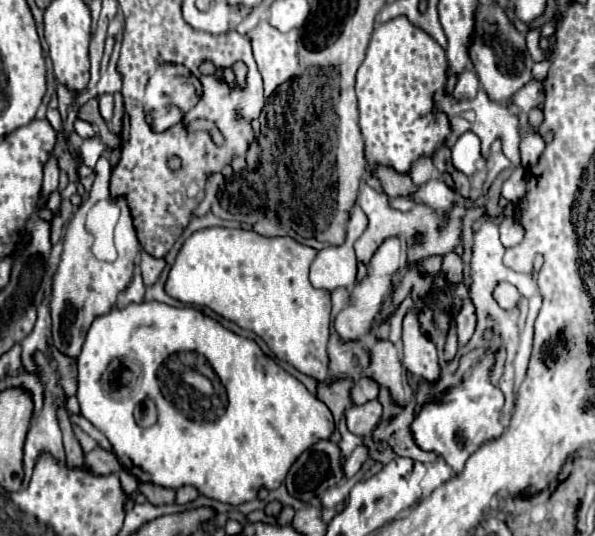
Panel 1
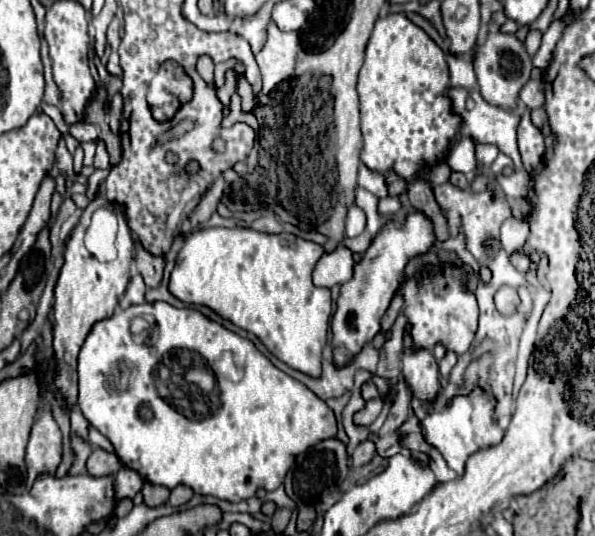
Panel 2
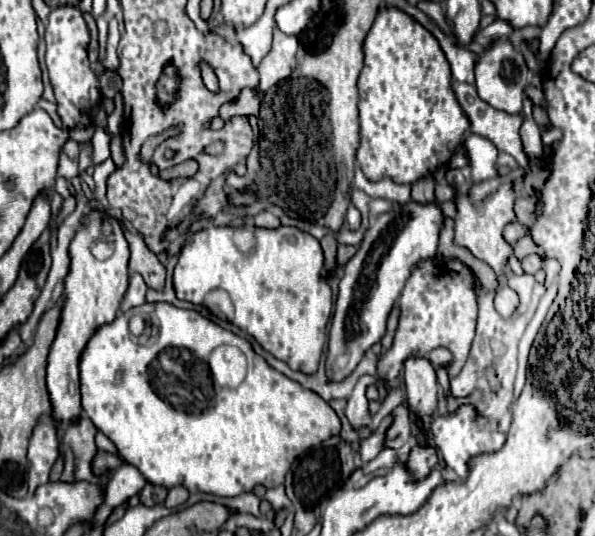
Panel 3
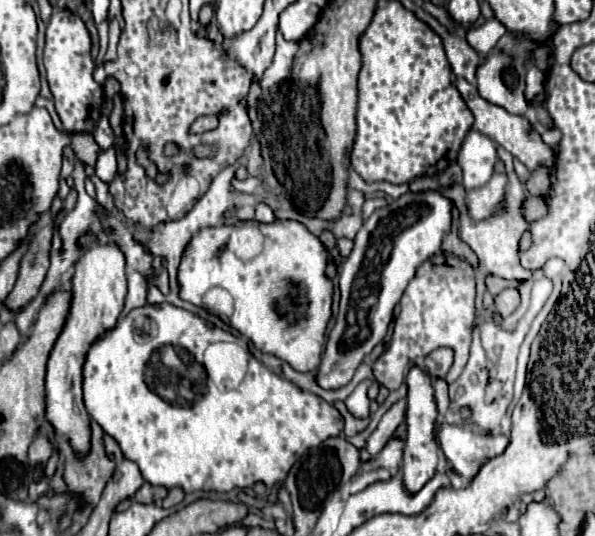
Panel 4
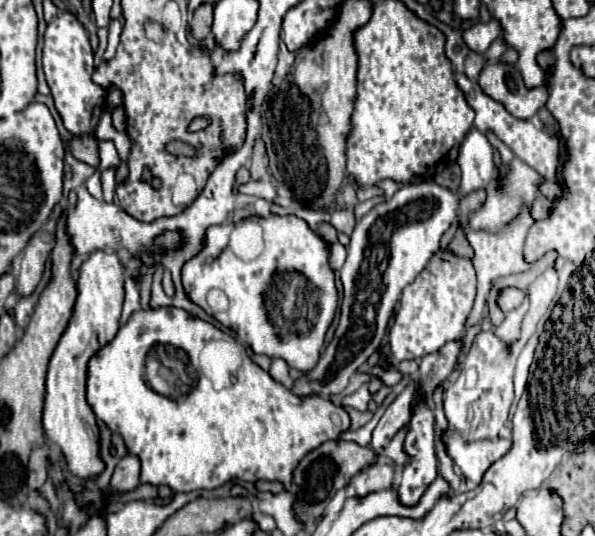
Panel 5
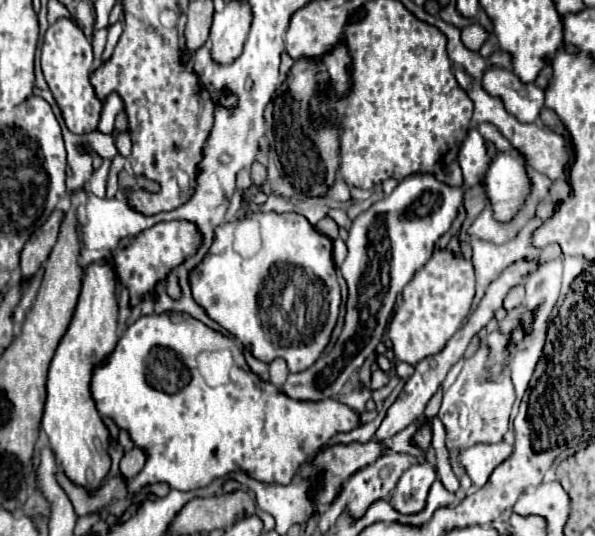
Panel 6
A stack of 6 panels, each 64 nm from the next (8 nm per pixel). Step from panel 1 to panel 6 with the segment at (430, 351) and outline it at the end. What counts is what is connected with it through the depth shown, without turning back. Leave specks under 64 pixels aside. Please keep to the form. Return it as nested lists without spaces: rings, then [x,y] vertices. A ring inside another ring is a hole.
[[[420,418],[420,432],[414,436],[414,444],[418,444],[422,450],[428,450],[430,448],[430,438],[432,438],[432,432],[430,432],[430,428],[424,428],[424,418]],[[424,462],[422,466],[410,466],[402,476],[394,490],[394,510],[400,514],[418,514],[426,506],[426,496],[436,480],[436,470],[432,462]]]

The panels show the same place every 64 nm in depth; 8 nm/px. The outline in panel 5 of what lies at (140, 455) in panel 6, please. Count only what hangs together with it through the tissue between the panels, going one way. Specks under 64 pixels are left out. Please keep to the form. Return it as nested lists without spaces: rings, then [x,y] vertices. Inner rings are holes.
[[[124,456],[112,476],[108,492],[128,492],[138,486],[138,476],[140,476],[140,458],[138,456]]]

